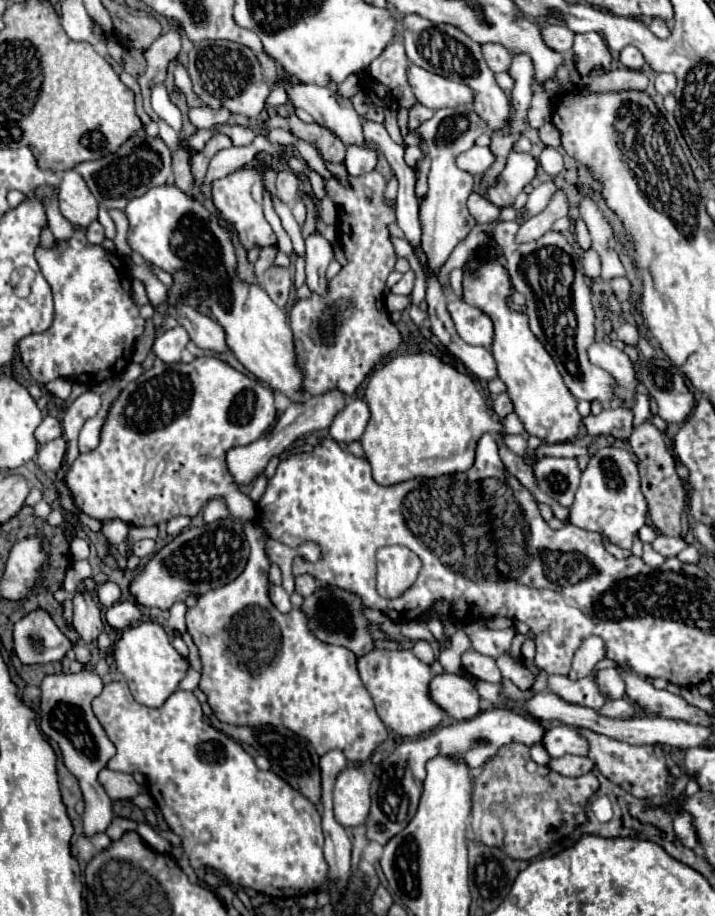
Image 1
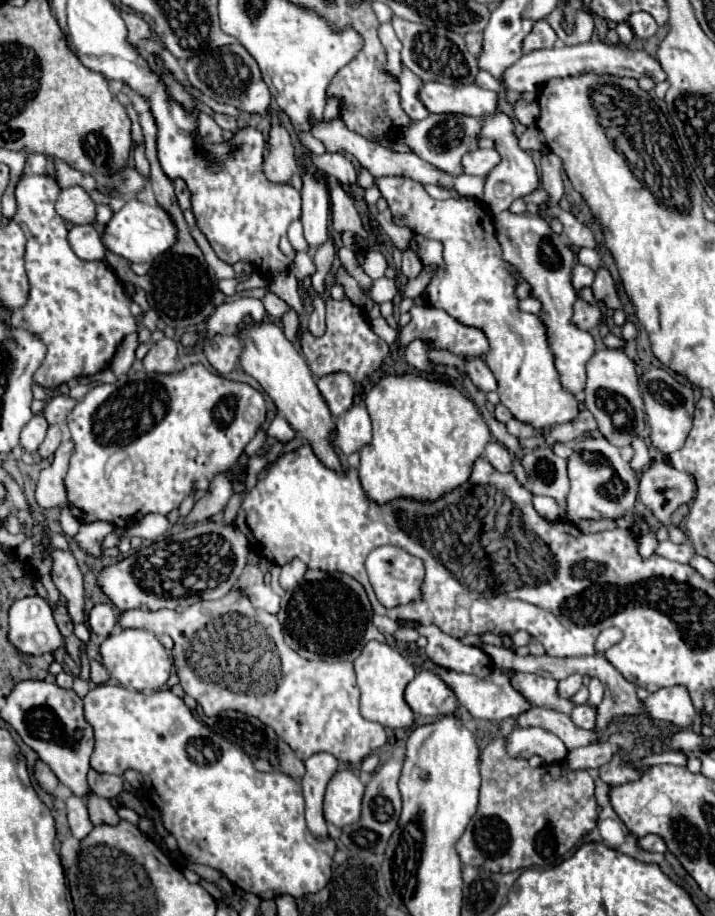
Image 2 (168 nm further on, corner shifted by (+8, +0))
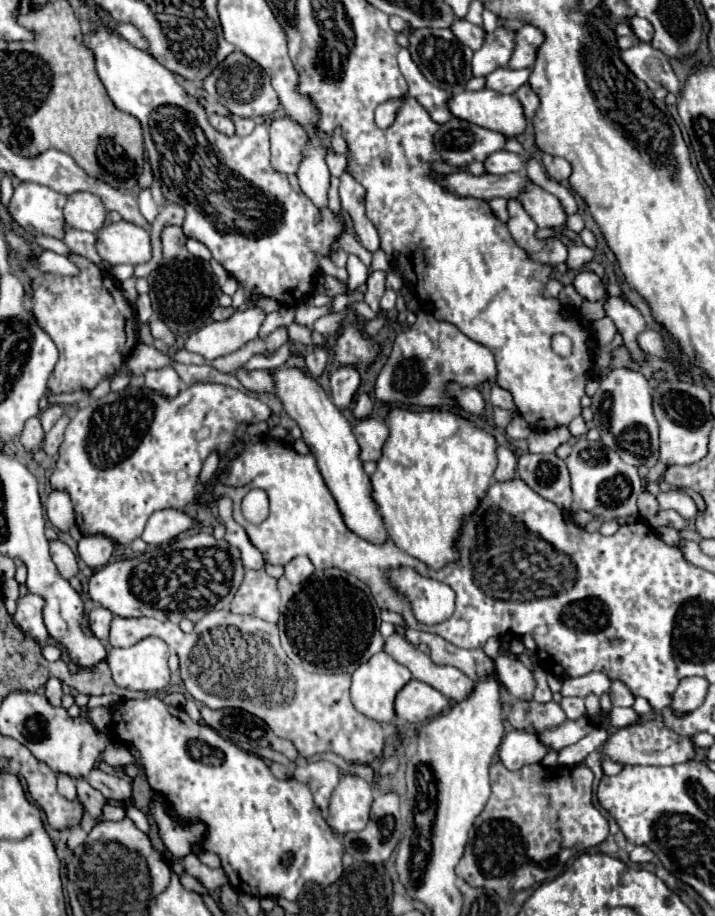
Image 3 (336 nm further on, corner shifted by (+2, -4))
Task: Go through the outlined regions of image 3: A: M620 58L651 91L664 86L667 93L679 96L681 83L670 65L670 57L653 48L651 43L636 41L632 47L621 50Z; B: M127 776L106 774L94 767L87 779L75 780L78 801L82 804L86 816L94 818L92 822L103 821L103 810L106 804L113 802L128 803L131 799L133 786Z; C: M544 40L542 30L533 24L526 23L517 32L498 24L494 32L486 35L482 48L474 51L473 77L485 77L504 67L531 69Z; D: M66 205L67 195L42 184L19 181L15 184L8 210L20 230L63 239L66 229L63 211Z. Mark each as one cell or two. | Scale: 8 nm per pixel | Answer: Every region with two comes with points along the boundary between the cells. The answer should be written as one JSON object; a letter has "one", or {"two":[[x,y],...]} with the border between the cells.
{"A":"one","B":{"two":[[87,778],[87,781],[109,802]]},"C":{"two":[[517,32],[508,63],[509,66]]},"D":"one"}

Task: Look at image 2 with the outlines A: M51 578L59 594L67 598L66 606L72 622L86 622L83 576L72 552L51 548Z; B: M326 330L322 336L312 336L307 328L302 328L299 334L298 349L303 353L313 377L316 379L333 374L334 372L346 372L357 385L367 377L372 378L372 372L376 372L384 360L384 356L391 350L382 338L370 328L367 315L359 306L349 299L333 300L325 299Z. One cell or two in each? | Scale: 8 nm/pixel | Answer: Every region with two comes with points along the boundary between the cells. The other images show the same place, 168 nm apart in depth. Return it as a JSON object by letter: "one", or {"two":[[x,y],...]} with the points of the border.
{"A":"one","B":"one"}

